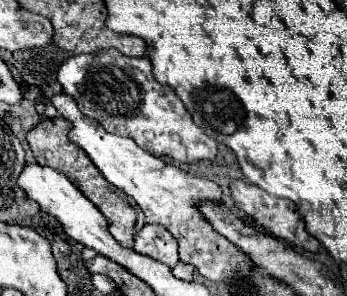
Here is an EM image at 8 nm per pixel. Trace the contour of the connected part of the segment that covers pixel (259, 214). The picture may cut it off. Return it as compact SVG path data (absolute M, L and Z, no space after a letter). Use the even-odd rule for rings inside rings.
M236 180L236 184L230 186L232 190L232 200L236 204L236 208L240 212L244 212L246 216L250 216L256 224L260 224L264 230L272 232L274 236L282 238L282 240L288 240L290 244L306 250L306 252L312 252L312 254L318 254L320 252L320 242L316 238L312 238L306 228L304 228L304 218L300 216L298 208L290 202L290 200L282 200L282 198L276 198L276 196L270 196L268 192L264 192L262 188L258 188L256 184L248 184L244 180Z

